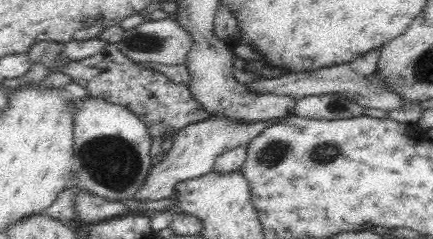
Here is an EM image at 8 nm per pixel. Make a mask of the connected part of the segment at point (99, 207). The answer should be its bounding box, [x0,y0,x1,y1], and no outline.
[74,190,126,223]

